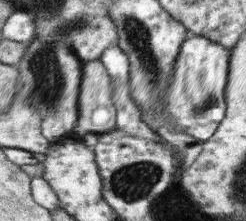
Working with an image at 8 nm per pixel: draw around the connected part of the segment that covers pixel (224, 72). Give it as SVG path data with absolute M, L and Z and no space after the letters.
M188 35L181 44L174 61L174 71L167 90L161 98L161 111L173 117L177 129L185 129L189 137L204 142L215 135L217 127L224 119L226 103L224 91L228 76L230 50L201 35Z

